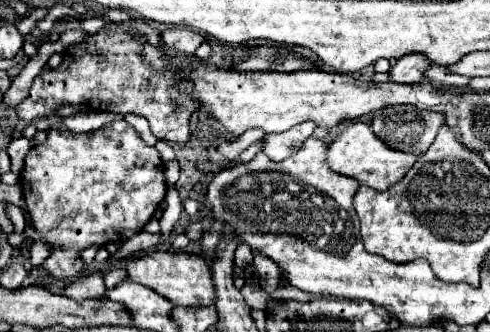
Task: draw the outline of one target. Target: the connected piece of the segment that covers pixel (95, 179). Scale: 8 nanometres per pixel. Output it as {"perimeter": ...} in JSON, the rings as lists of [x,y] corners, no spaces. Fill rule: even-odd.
{"perimeter":[[[124,120],[120,126],[104,126],[96,132],[70,132],[62,122],[48,130],[46,142],[32,146],[22,170],[22,190],[34,228],[52,244],[52,256],[42,264],[50,276],[68,280],[84,276],[80,250],[92,244],[122,242],[144,228],[166,196],[164,164],[154,146],[146,146],[140,134]]]}

